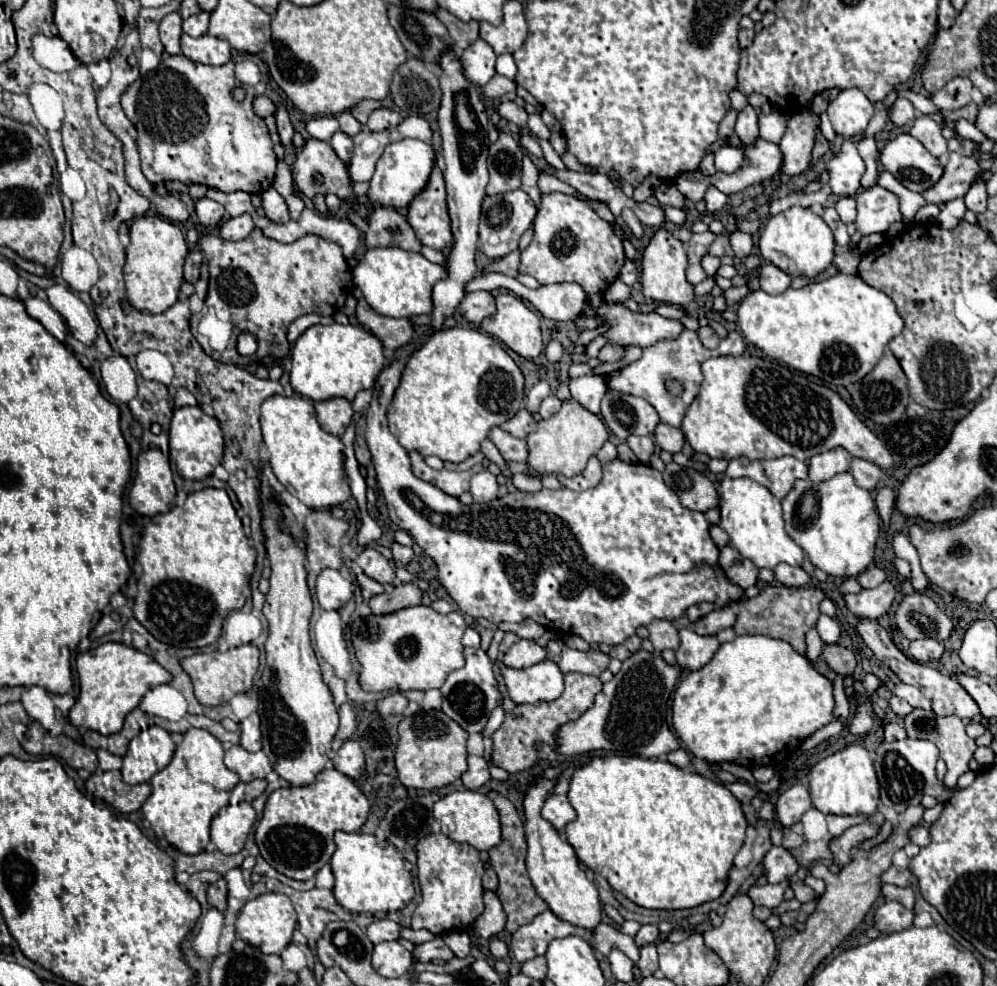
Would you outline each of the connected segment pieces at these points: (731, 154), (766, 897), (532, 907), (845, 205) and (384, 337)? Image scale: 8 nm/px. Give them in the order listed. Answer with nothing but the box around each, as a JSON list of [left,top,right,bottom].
[[715,147,743,173],[749,878,791,909],[489,793,547,935],[835,197,855,225],[355,289,415,351]]

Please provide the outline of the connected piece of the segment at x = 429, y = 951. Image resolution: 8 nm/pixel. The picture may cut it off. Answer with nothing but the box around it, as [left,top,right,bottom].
[413,937,453,963]

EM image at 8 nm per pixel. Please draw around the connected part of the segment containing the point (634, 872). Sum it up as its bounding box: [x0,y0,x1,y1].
[565,755,747,911]

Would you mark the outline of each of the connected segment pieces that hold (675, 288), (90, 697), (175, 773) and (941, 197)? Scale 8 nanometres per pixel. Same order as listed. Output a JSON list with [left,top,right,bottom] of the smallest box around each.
[[641,227,695,307],[69,643,173,735],[143,727,239,855],[921,153,981,205]]

